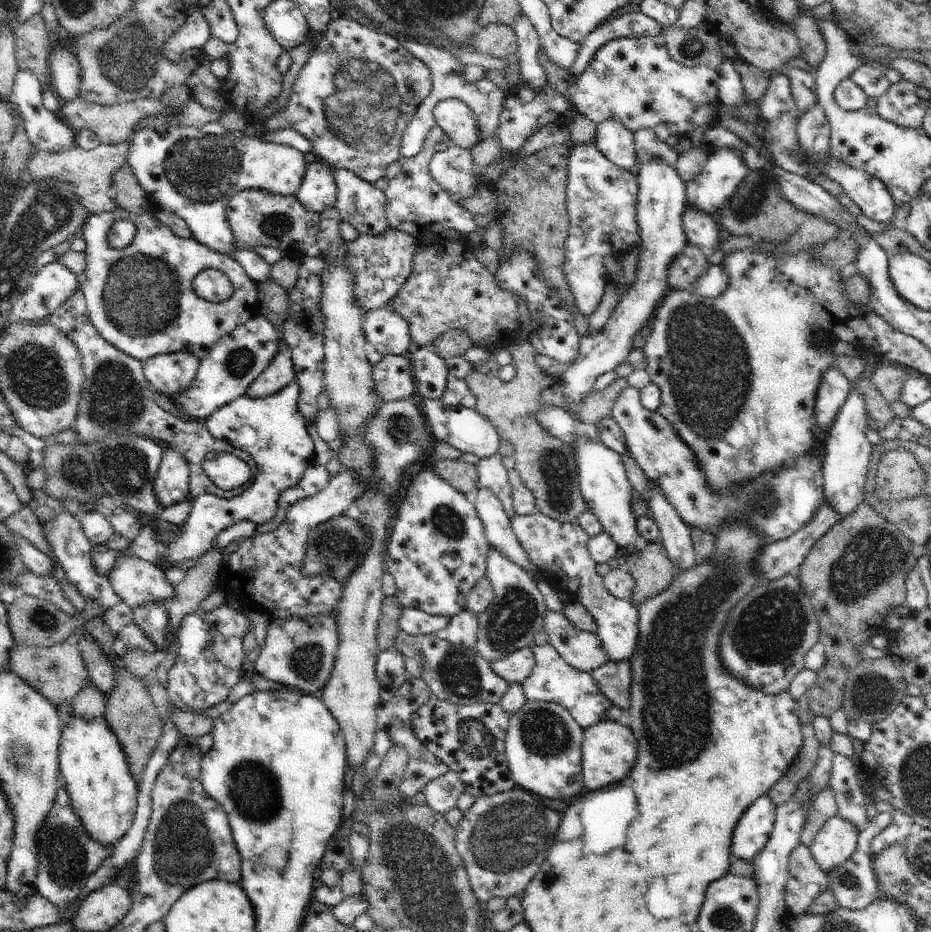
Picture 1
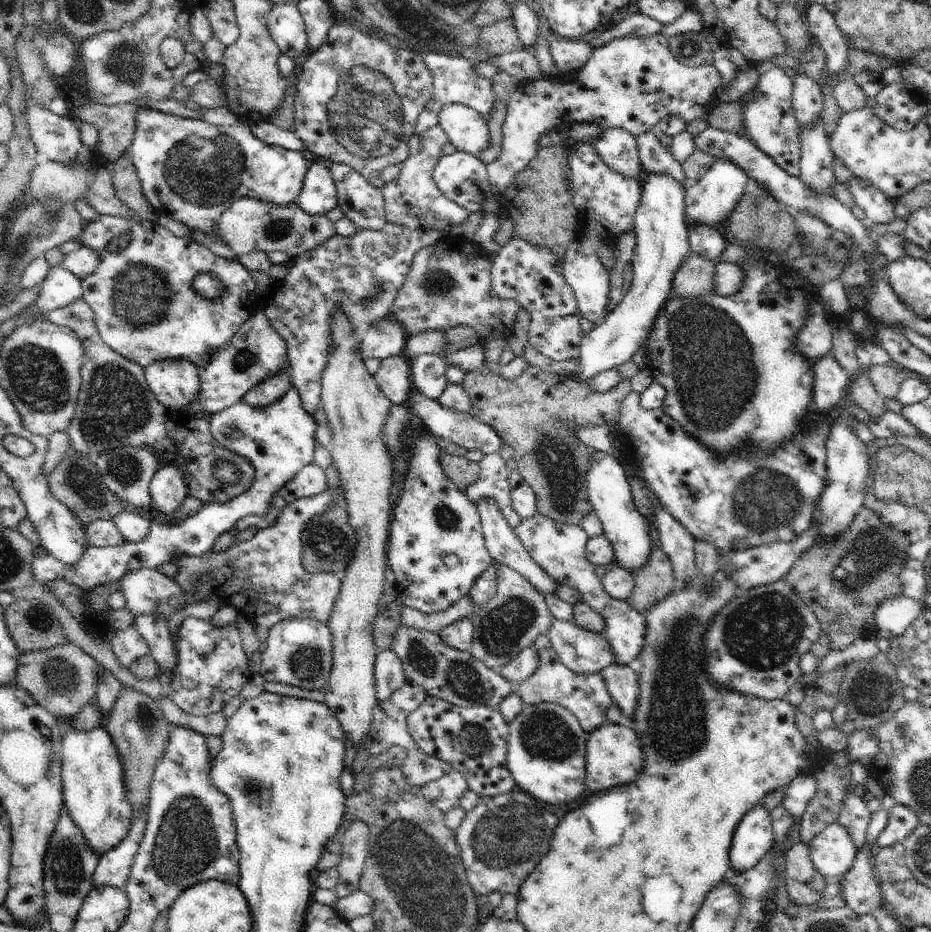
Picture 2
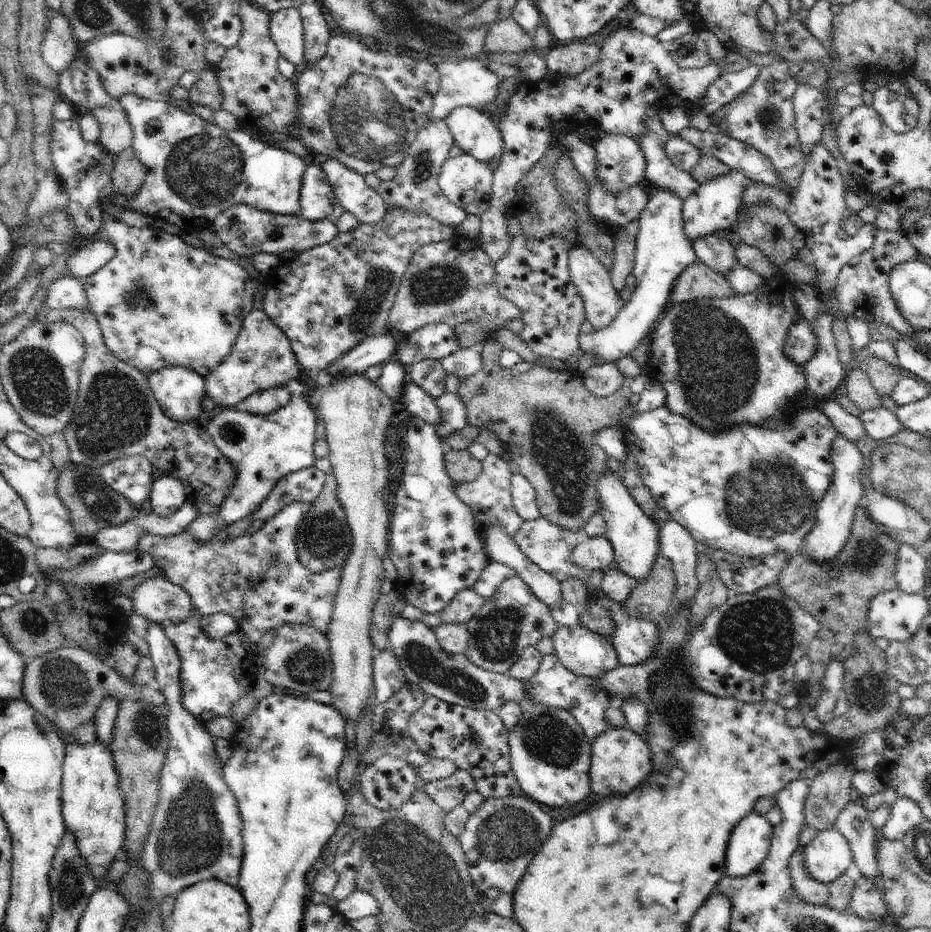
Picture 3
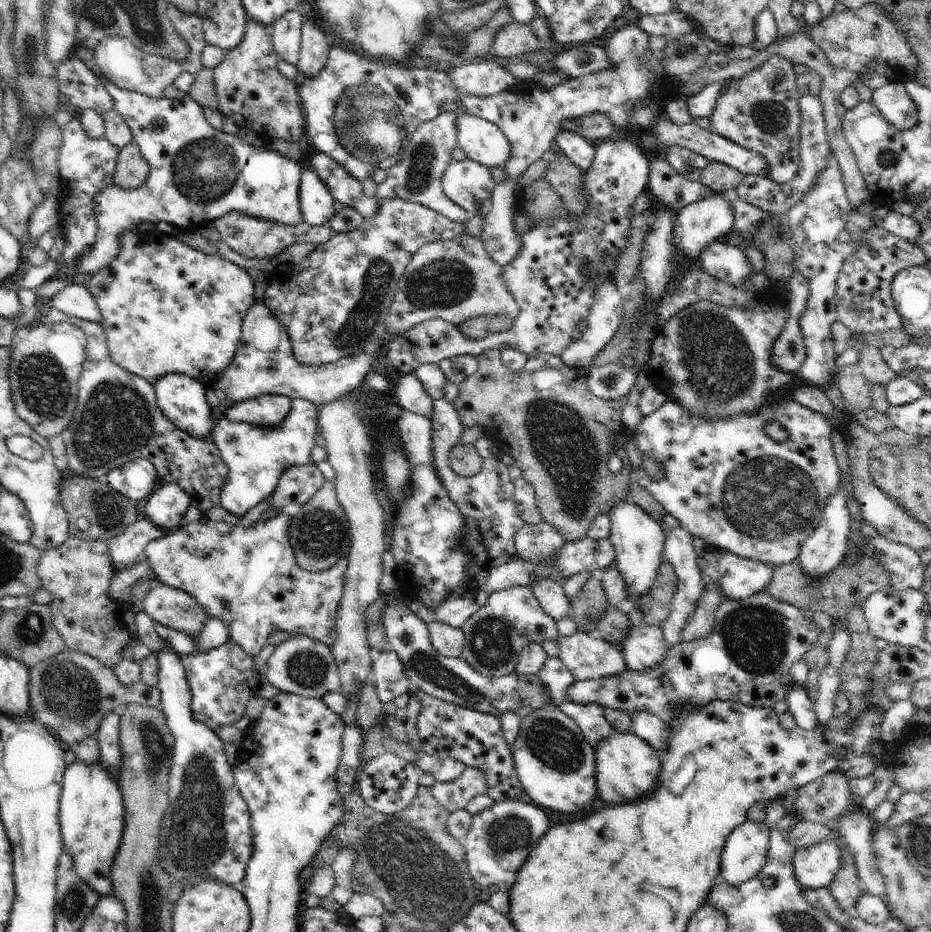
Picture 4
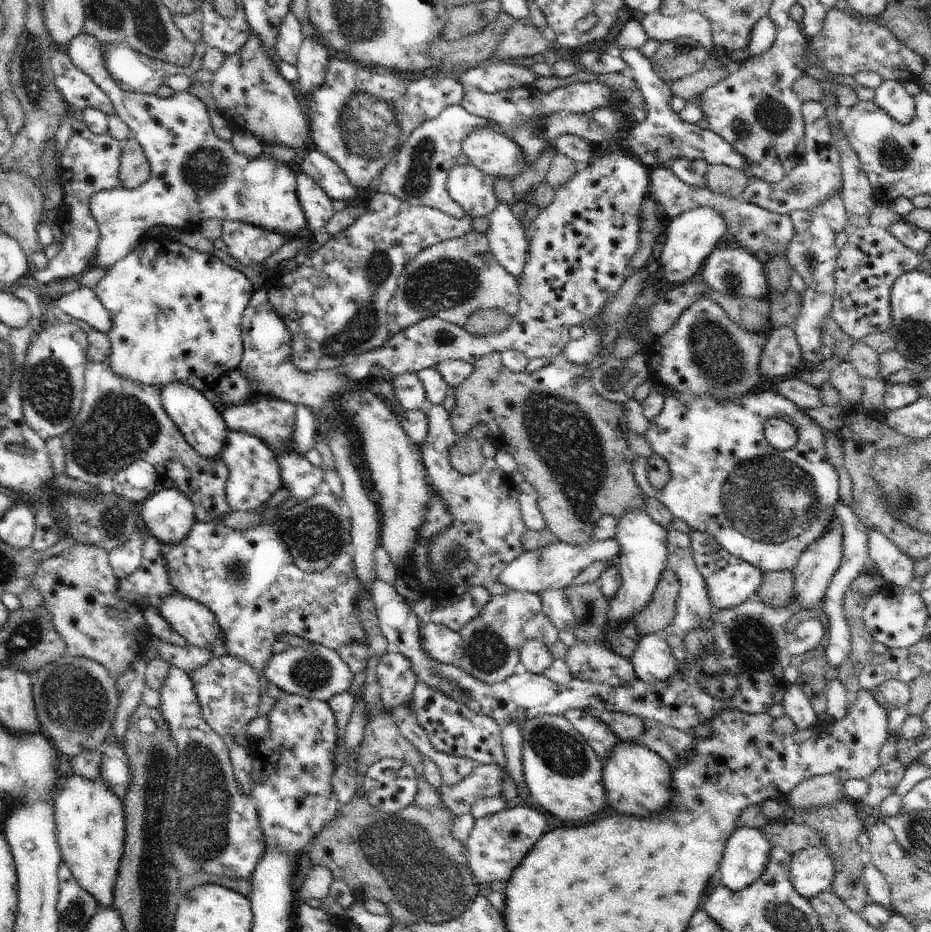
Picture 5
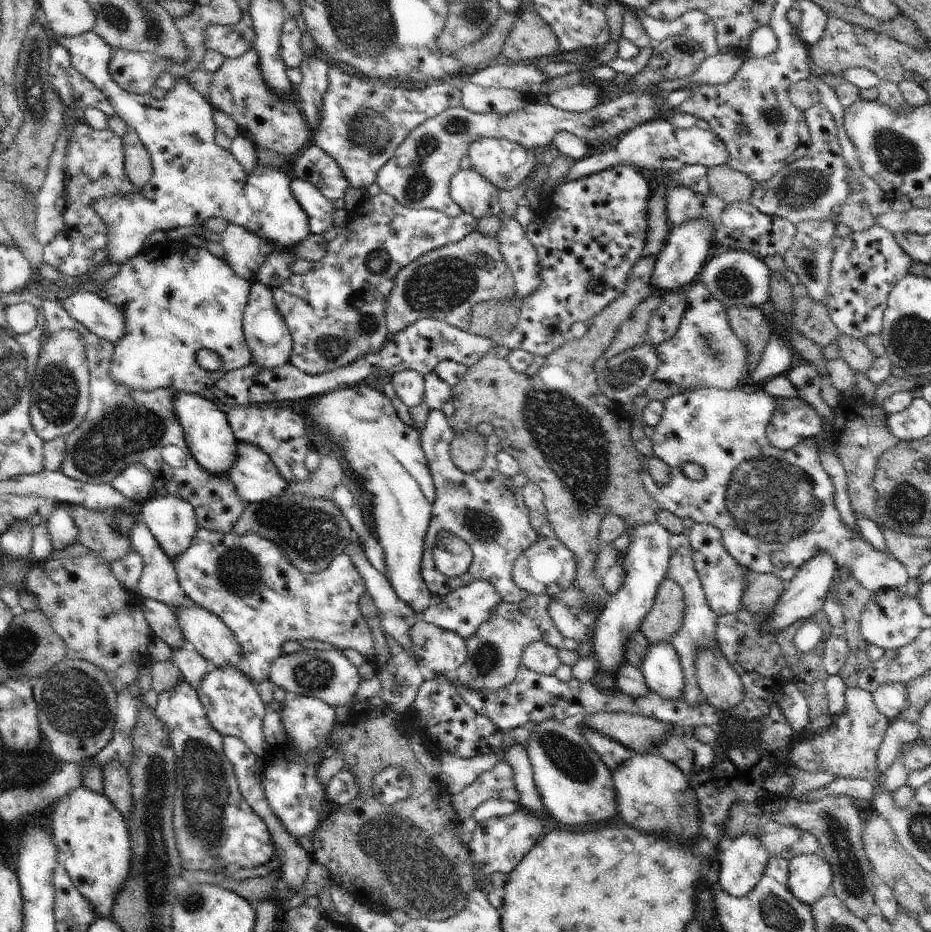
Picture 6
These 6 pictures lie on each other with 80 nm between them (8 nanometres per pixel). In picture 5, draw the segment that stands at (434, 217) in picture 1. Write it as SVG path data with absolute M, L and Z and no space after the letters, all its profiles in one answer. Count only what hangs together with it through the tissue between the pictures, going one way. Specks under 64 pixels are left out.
M453 105L446 108L437 118L420 124L414 130L404 146L393 160L382 170L376 180L379 182L378 193L397 196L402 202L410 206L424 205L432 207L452 216L452 218L464 218L466 212L446 190L448 172L456 165L456 158L462 153L462 138L468 136L474 128L492 128L502 133L502 128L496 122L490 122L486 118L480 118L469 114L461 105Z

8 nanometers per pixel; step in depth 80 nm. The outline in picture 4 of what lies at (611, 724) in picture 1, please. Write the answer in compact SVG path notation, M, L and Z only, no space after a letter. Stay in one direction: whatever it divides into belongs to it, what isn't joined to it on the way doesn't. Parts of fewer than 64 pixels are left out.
M615 732L606 740L598 742L595 749L596 762L596 790L598 796L608 806L612 804L626 804L632 800L640 800L650 796L658 786L660 776L660 758L654 748L640 739L640 736L628 732Z

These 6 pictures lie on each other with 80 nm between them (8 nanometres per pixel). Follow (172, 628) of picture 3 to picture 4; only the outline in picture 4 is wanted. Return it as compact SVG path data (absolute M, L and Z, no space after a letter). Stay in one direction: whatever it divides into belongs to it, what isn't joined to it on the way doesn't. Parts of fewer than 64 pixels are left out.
M155 621L149 623L149 627L154 629L181 658L190 687L190 708L194 712L195 720L211 730L218 730L220 726L232 726L244 718L250 698L258 695L260 676L254 669L253 658L244 652L240 644L226 642L219 648L204 653L196 650L200 638L188 636L186 632L170 629Z

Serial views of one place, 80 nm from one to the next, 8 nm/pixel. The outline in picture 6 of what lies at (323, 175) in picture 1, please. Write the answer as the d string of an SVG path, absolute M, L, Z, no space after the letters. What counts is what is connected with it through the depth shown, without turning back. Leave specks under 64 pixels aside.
M292 178L291 189L302 210L308 216L311 233L322 234L329 230L332 227L332 215L335 212L333 202L308 181Z

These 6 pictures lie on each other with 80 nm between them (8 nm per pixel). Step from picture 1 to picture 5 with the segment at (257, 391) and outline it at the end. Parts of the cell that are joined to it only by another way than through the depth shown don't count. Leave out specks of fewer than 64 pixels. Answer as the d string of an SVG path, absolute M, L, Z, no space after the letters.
M260 396L255 400L227 406L222 413L230 431L248 433L250 436L263 440L268 448L271 448L280 465L283 487L290 490L290 496L300 498L300 502L302 502L317 492L317 488L323 480L323 470L320 467L315 467L303 454L293 449L296 411L296 405L284 399Z

